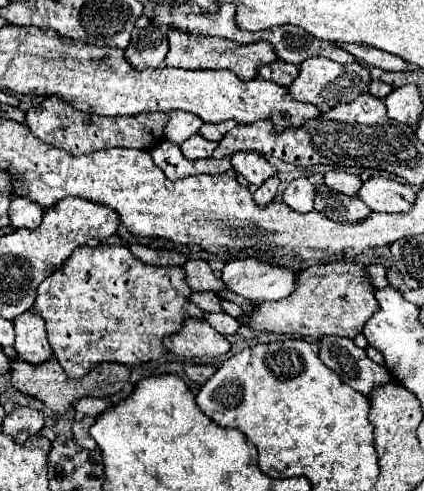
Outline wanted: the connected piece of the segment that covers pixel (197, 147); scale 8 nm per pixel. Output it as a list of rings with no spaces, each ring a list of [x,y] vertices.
[[[199,134],[191,136],[189,140],[185,140],[185,142],[181,144],[183,156],[185,156],[185,158],[191,158],[191,160],[197,160],[197,158],[209,158],[209,156],[213,154],[215,148],[217,148],[215,142],[209,142],[209,140],[205,140],[203,136],[199,136]]]

